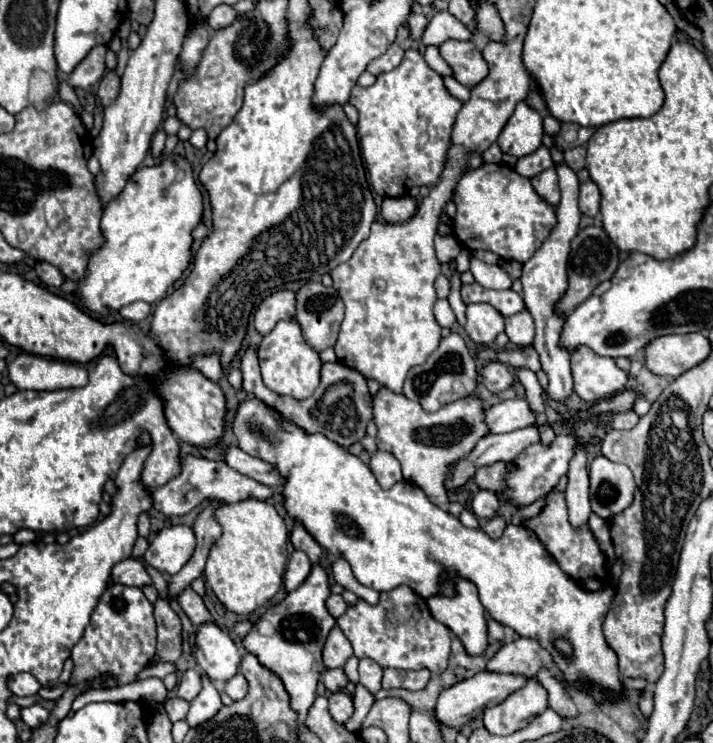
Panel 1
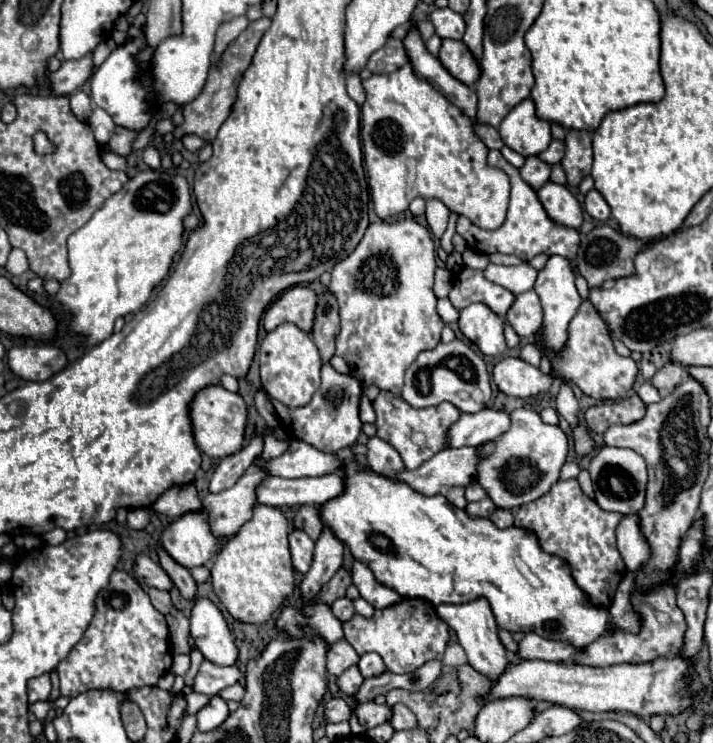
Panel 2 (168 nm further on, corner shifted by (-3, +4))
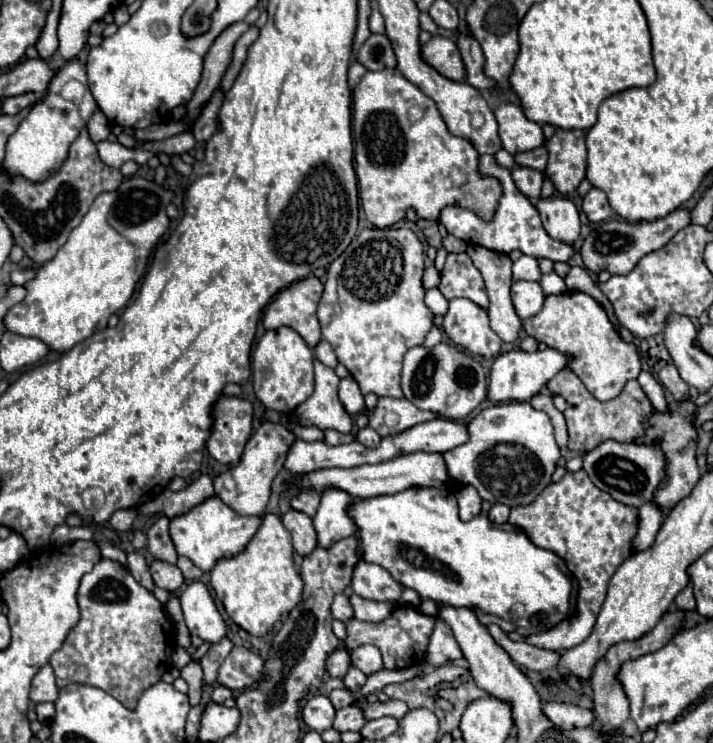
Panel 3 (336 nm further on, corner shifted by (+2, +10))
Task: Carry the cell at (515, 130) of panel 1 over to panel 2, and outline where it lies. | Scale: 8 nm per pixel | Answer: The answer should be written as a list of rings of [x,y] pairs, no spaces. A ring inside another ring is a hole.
[[[531,99],[521,101],[509,111],[499,125],[499,133],[503,143],[523,157],[539,155],[551,143],[549,123],[537,117],[535,103]]]

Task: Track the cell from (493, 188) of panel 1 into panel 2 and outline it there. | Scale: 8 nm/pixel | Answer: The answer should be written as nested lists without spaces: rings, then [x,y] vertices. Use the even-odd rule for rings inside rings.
[[[489,151],[487,163],[491,167],[497,167],[497,169],[505,171],[509,175],[509,179],[511,179],[509,209],[507,209],[505,223],[499,229],[493,229],[493,231],[487,231],[487,229],[481,229],[481,227],[473,225],[467,217],[459,217],[459,221],[457,221],[457,233],[467,241],[469,249],[481,251],[485,255],[489,255],[489,253],[517,255],[523,261],[527,261],[527,259],[531,259],[531,257],[535,257],[539,253],[545,253],[545,255],[563,255],[563,257],[571,259],[571,265],[575,265],[575,253],[577,253],[577,247],[579,247],[579,233],[575,229],[571,229],[571,227],[555,223],[547,215],[547,211],[543,209],[543,205],[541,205],[535,189],[521,179],[519,169],[513,167],[511,163],[507,163],[505,157],[499,151]]]

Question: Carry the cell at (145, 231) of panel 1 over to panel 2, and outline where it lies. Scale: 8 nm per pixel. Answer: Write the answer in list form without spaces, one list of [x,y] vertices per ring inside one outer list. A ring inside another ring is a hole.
[[[147,169],[129,179],[119,193],[109,197],[107,203],[69,237],[67,247],[71,277],[61,283],[55,299],[67,313],[71,313],[71,329],[85,335],[89,345],[111,337],[117,317],[135,313],[149,301],[153,289],[167,277],[173,257],[183,245],[183,219],[191,213],[191,209],[191,189],[183,175],[169,175],[165,171]]]

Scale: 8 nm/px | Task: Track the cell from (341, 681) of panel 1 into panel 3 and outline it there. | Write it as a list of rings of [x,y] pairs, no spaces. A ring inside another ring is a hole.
[[[352,667],[348,673],[346,673],[346,677],[344,677],[344,683],[346,683],[346,687],[350,689],[350,691],[358,691],[364,683],[366,683],[366,675],[360,671],[360,669],[356,669],[356,667]]]

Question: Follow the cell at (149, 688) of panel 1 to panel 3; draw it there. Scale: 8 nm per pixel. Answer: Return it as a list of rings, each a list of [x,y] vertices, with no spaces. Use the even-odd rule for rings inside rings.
[[[46,702],[38,704],[36,706],[36,713],[39,721],[42,721],[42,723],[50,723],[55,716],[54,703]]]

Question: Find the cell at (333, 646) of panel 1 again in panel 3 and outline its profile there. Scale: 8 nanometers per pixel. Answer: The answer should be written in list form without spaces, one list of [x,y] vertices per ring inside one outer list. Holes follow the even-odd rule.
[[[336,649],[334,653],[330,653],[328,661],[326,661],[326,671],[330,677],[338,677],[342,679],[350,669],[350,655],[344,649]]]

